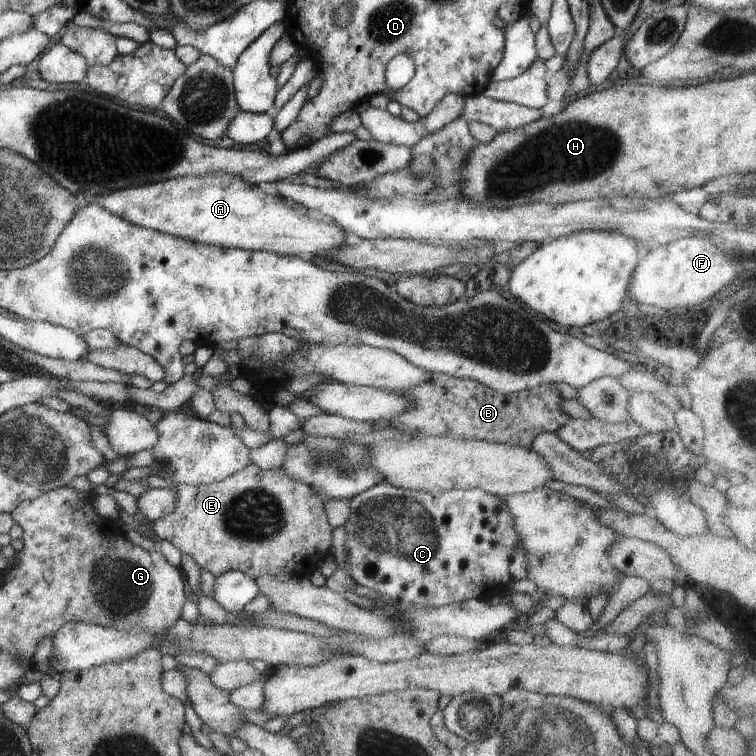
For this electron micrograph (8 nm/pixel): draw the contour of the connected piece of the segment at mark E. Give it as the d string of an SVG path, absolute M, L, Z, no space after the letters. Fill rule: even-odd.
M248 463L245 467L223 478L221 481L214 481L207 485L187 485L186 483L178 483L169 486L169 489L174 494L175 509L173 513L151 522L150 526L154 534L159 537L159 539L171 543L181 555L189 556L195 562L197 568L204 568L205 571L209 571L216 578L228 571L240 571L253 579L257 579L262 575L296 575L308 577L318 570L321 562L329 555L332 528L327 523L325 510L323 509L323 501L311 491L309 486L305 486L304 483L293 481L292 479L287 479L281 467L277 469L261 469L255 464Z

